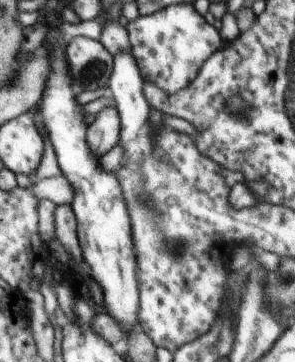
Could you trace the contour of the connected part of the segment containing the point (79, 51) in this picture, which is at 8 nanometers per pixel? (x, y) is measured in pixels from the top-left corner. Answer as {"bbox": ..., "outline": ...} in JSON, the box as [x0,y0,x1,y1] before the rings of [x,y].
{"bbox":[64,36,113,93],"outline":[[[74,36],[64,45],[65,62],[74,93],[94,91],[108,84],[113,55],[98,40]]]}

